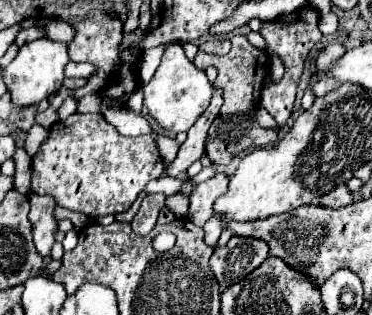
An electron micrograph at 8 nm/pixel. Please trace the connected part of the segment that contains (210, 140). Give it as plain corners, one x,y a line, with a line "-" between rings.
233,37
233,47
231,47
229,55
217,57
217,55
211,55
211,53
207,55
205,51
199,51
193,63
199,69
207,69
209,65
217,67
219,75
213,85
223,87
223,91
225,91
225,95
223,95
225,101
223,101
221,113
213,119
213,123
209,127
209,137
207,137
207,155
209,155
211,163
229,165
231,159
237,157
239,153
277,141
277,131
263,129
255,119
255,109
259,105
261,91
265,87
265,79
267,79
267,71
269,71
267,65
271,65
265,49
253,47
245,37

